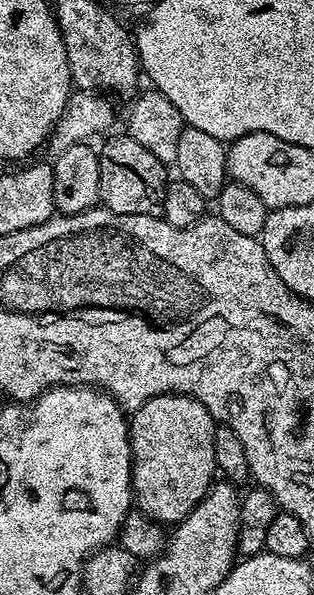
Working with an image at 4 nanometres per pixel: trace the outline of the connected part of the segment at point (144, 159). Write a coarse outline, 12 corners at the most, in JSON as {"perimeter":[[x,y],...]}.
{"perimeter":[[127,135],[99,149],[100,204],[160,217],[170,170]]}

